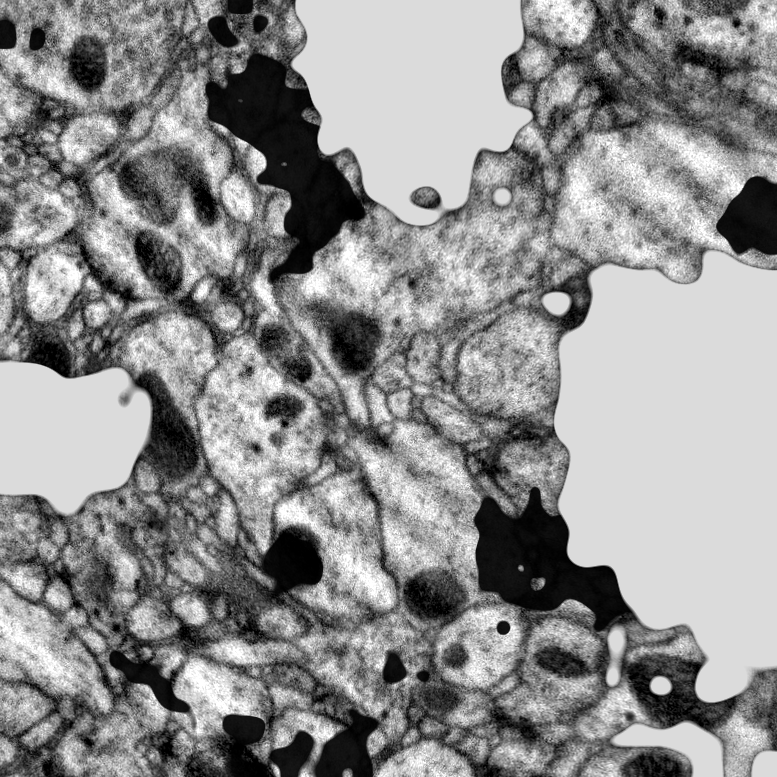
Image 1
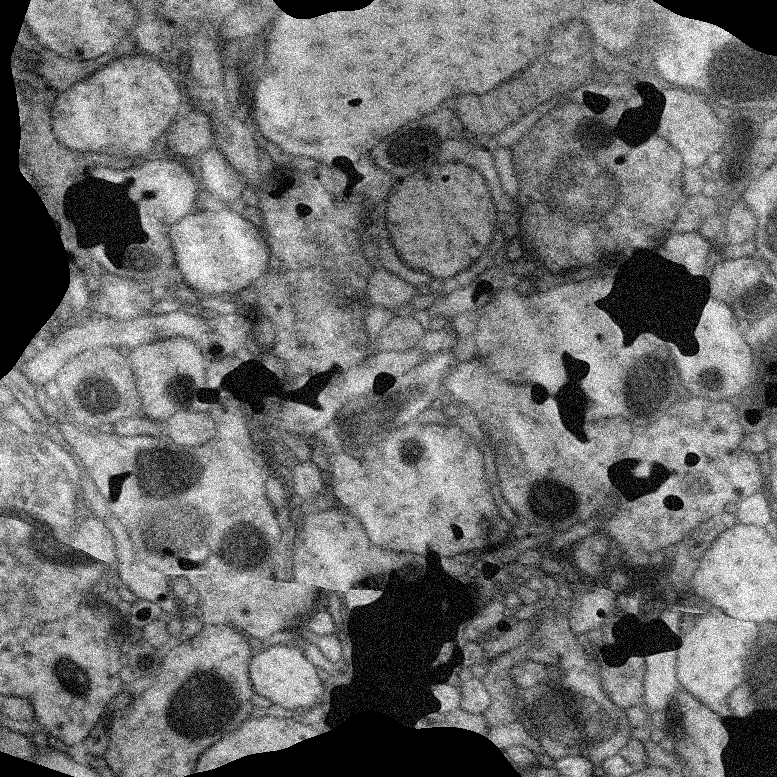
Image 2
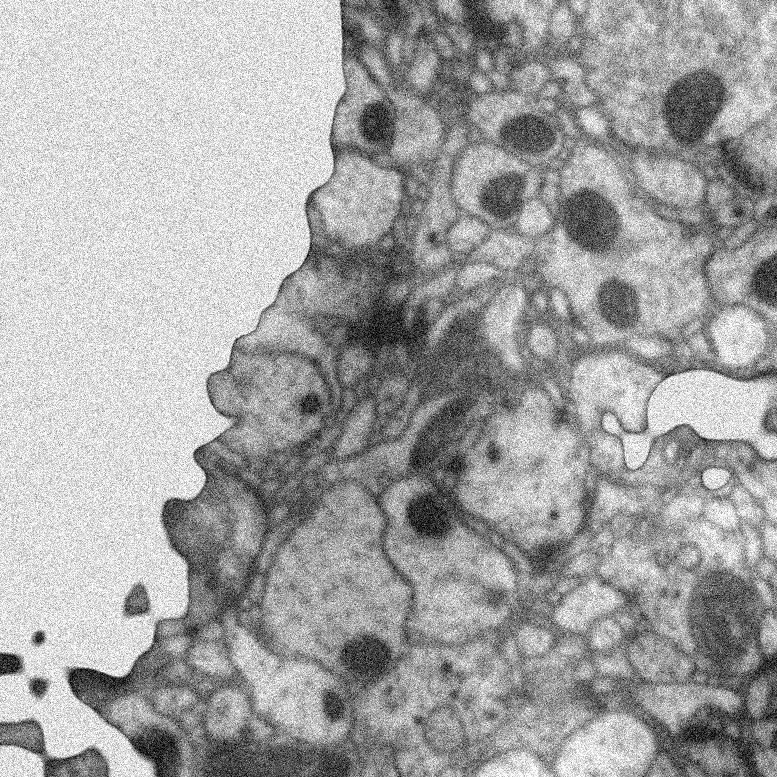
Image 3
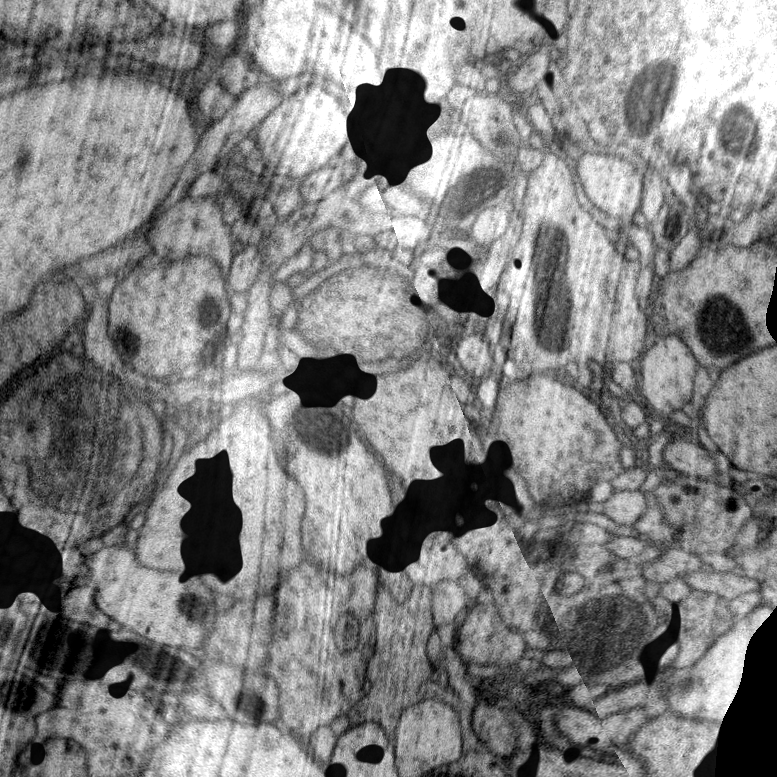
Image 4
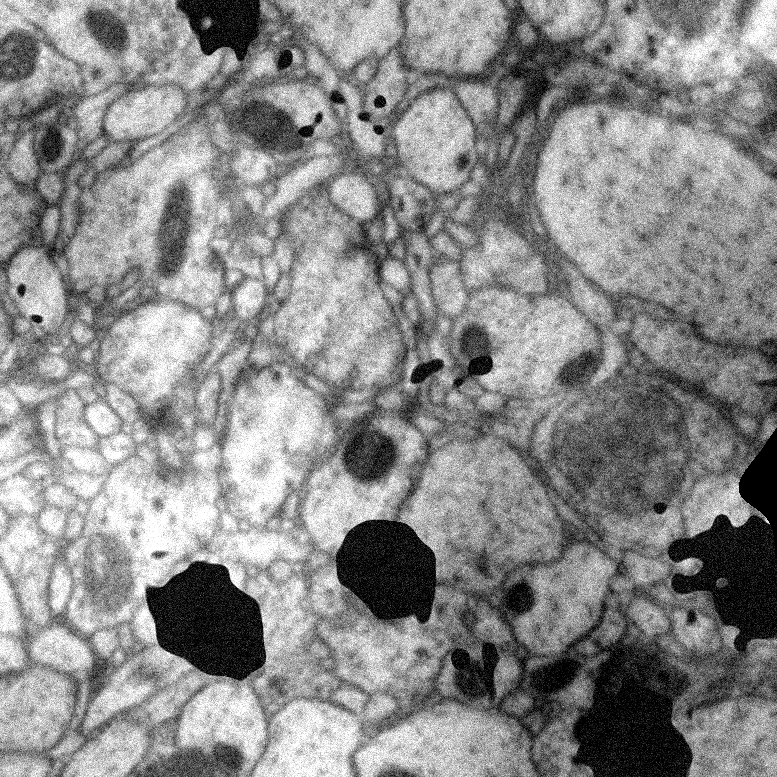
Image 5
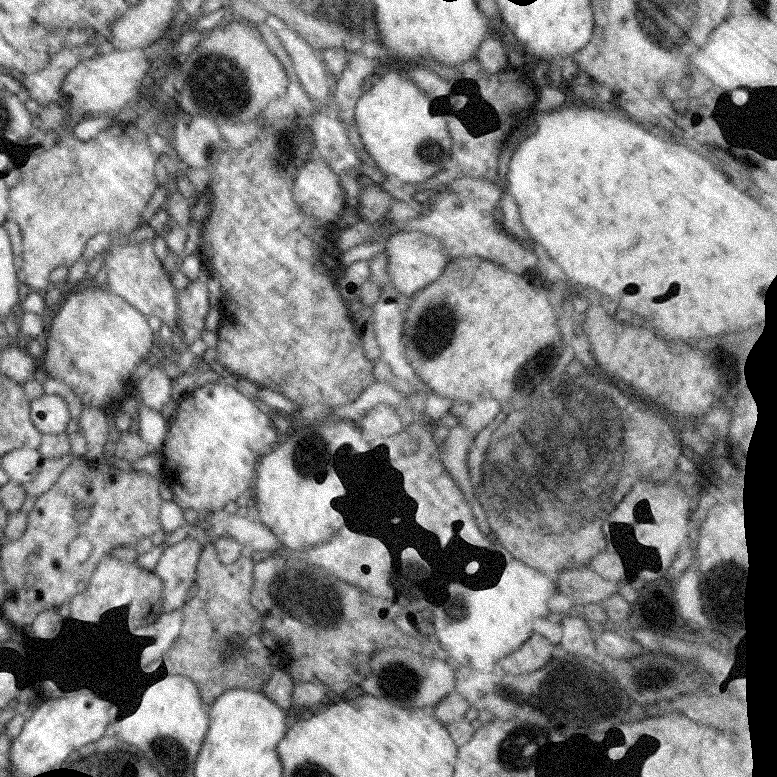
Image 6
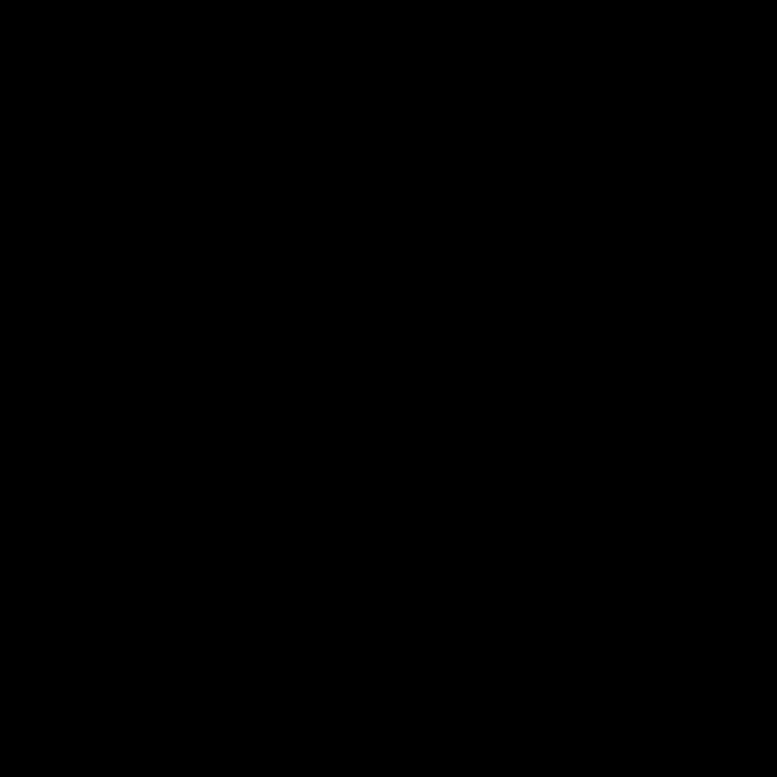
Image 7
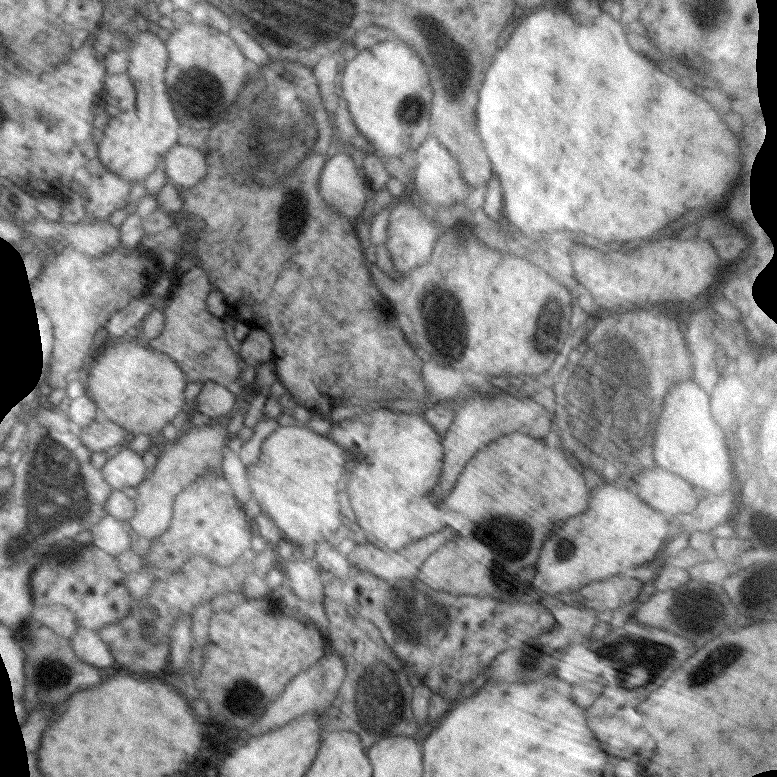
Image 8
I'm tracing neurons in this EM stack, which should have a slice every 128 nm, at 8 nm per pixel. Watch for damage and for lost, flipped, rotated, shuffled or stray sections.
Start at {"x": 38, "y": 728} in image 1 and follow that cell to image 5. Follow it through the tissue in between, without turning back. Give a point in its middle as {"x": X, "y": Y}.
{"x": 137, "y": 681}

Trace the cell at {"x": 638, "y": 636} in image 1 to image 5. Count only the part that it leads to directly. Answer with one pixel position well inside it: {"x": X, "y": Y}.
{"x": 646, "y": 616}

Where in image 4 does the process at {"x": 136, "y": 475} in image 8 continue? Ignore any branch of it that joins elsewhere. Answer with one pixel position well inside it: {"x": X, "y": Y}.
{"x": 625, "y": 507}

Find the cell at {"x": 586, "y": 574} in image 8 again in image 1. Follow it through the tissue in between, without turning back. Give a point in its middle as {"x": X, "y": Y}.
{"x": 473, "y": 650}

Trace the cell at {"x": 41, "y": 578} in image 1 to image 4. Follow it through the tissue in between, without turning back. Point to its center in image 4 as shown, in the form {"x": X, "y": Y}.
{"x": 702, "y": 618}

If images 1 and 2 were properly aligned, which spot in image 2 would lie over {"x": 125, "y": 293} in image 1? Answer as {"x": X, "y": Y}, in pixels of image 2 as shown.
{"x": 315, "y": 604}

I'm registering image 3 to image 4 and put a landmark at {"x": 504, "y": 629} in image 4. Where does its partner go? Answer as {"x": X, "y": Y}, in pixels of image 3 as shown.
{"x": 669, "y": 647}

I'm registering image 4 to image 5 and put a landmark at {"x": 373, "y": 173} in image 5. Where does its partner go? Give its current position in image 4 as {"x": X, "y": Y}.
{"x": 359, "y": 168}

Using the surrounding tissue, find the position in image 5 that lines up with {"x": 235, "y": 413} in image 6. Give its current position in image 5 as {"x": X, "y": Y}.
{"x": 290, "y": 412}

